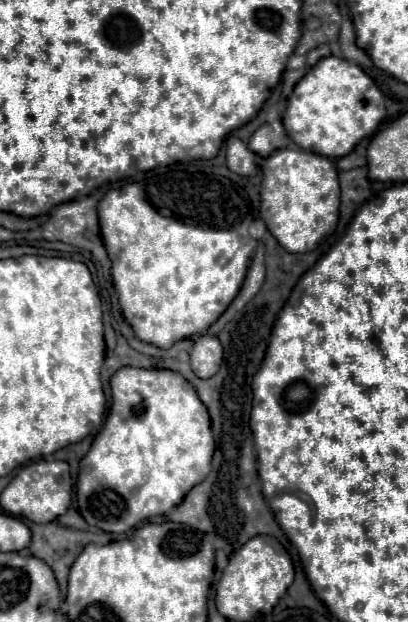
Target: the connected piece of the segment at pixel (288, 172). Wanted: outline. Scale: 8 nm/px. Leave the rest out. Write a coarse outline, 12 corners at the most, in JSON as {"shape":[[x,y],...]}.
{"shape":[[277,149],[259,213],[281,247],[313,251],[337,227],[333,161]]}

